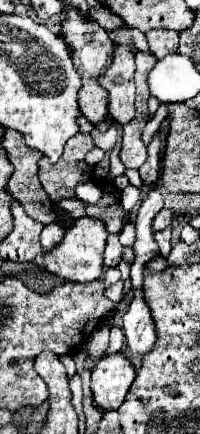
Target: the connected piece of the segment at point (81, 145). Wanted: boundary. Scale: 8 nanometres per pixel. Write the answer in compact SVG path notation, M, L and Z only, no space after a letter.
M76 133L64 149L64 155L56 165L50 165L46 157L38 161L38 179L48 197L58 203L64 197L74 197L74 187L84 181L94 181L92 167L84 163L84 155L94 149L92 137Z

